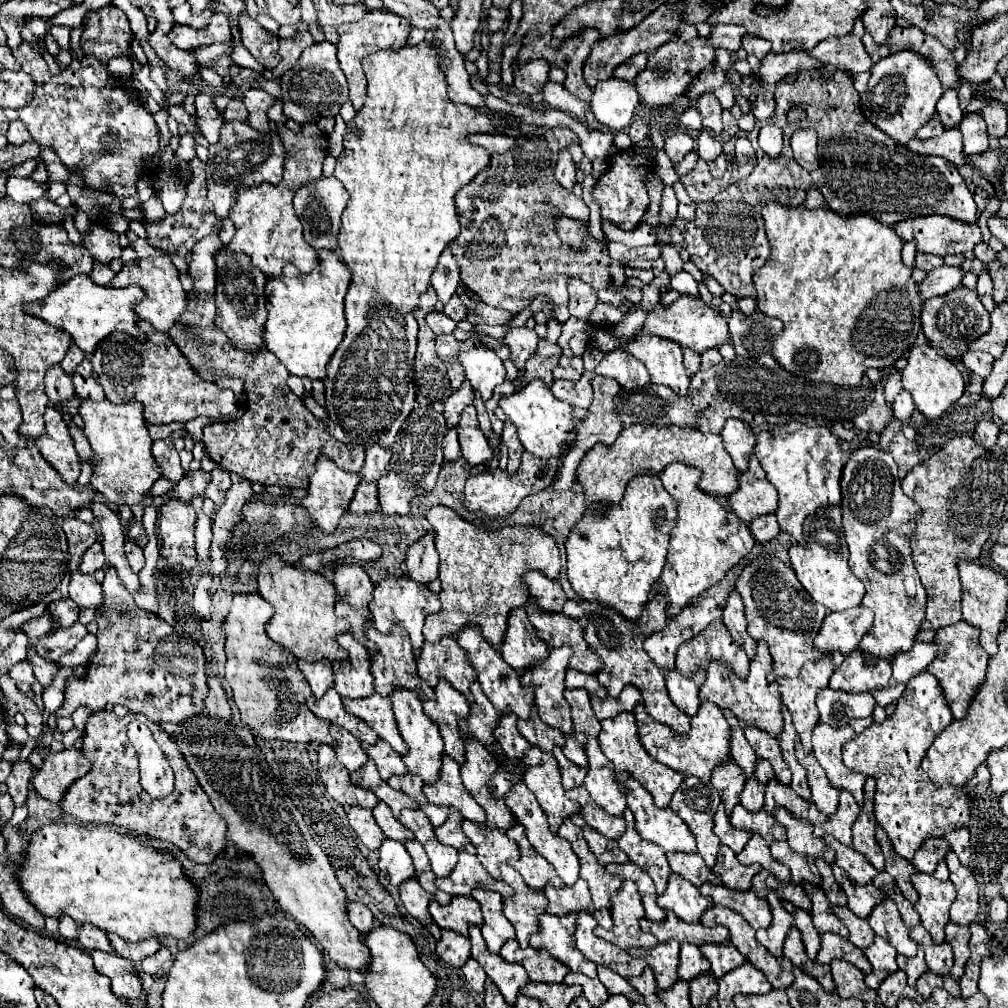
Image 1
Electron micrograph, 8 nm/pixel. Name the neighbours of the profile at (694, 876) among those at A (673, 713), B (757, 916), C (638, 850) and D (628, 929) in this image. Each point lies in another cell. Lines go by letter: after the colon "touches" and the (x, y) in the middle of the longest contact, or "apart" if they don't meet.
A: apart
B: touches (709, 882)
C: touches (668, 862)
D: apart

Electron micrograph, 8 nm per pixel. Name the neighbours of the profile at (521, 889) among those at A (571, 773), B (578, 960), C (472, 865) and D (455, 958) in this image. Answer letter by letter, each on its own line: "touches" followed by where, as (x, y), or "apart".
A: apart
B: touches (538, 927)
C: touches (510, 887)
D: apart

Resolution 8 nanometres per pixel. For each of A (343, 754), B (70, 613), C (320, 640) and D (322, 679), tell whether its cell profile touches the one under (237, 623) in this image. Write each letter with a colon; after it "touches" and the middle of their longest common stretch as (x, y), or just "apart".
A: touches (331, 735)
B: apart
C: touches (268, 622)
D: touches (305, 678)

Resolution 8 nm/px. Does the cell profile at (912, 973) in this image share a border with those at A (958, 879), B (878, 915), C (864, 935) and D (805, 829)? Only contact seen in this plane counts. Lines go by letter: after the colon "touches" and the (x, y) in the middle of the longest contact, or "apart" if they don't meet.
A: apart
B: touches (910, 956)
C: apart
D: apart

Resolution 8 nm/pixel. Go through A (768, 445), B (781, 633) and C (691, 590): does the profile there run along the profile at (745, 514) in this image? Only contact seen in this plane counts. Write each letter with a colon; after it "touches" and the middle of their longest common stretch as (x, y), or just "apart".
A: touches (769, 481)
B: apart
C: touches (739, 517)

